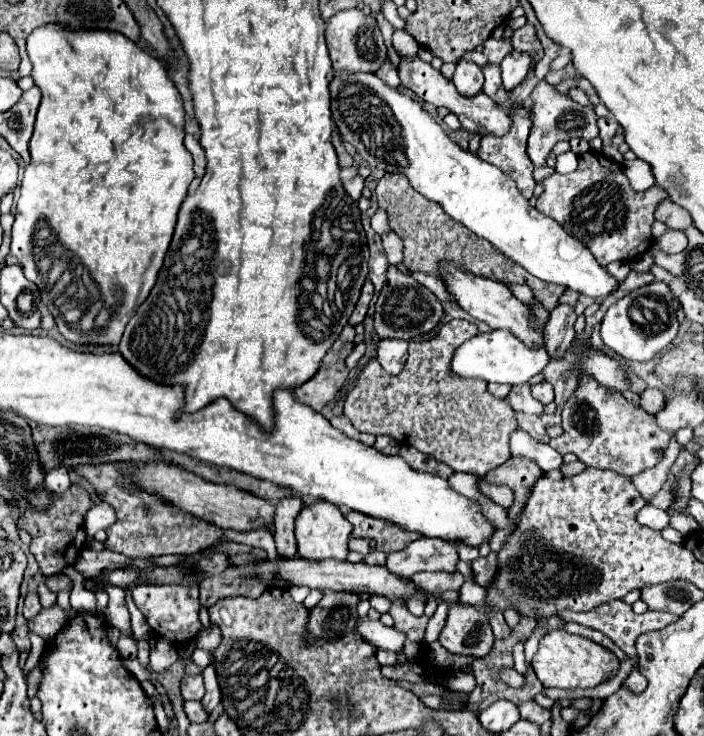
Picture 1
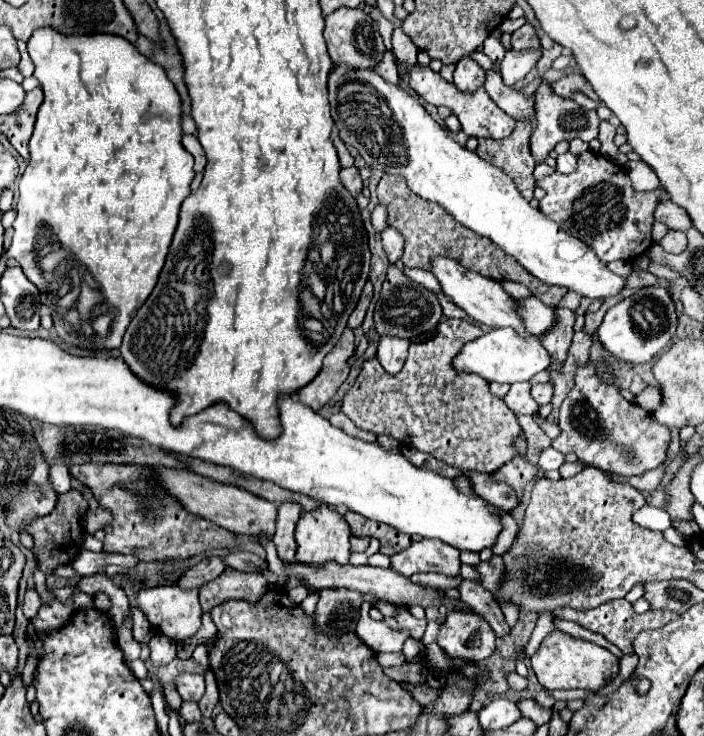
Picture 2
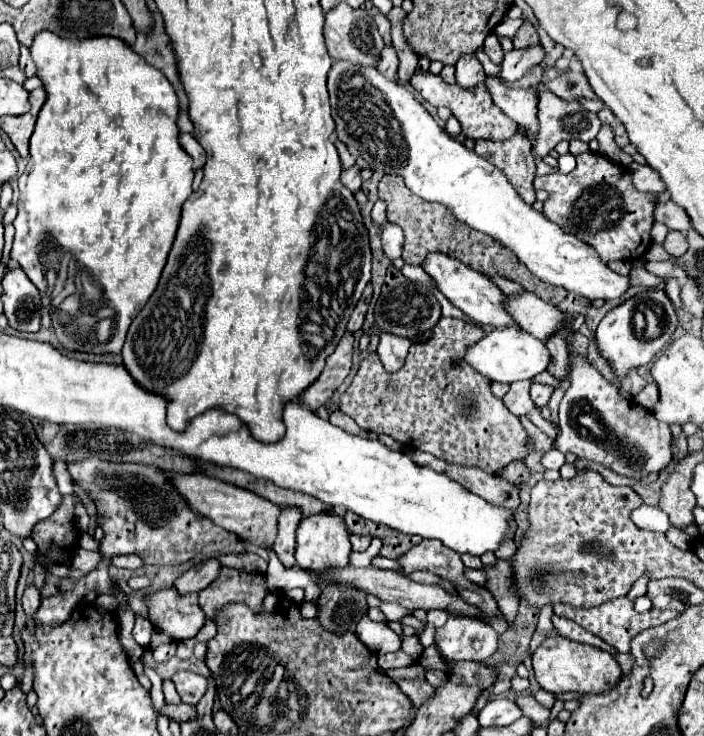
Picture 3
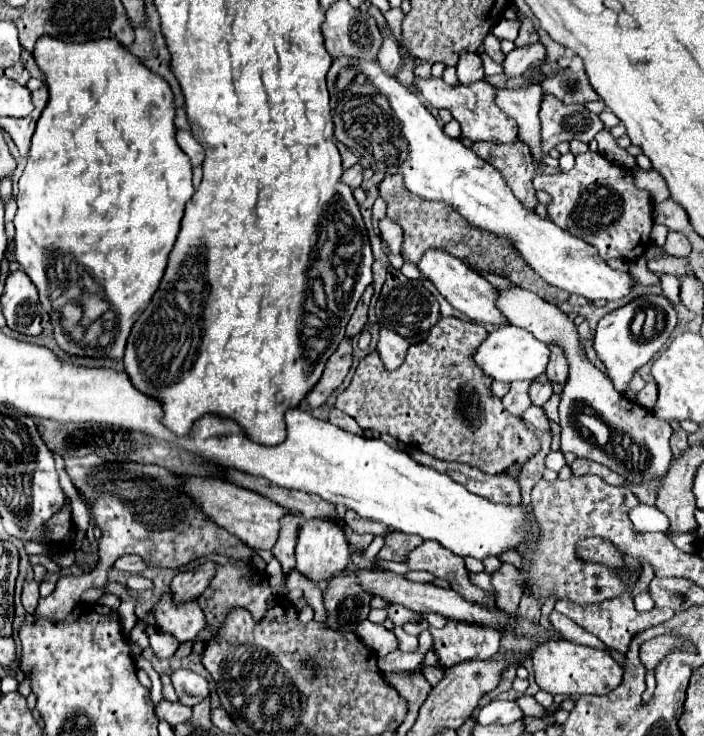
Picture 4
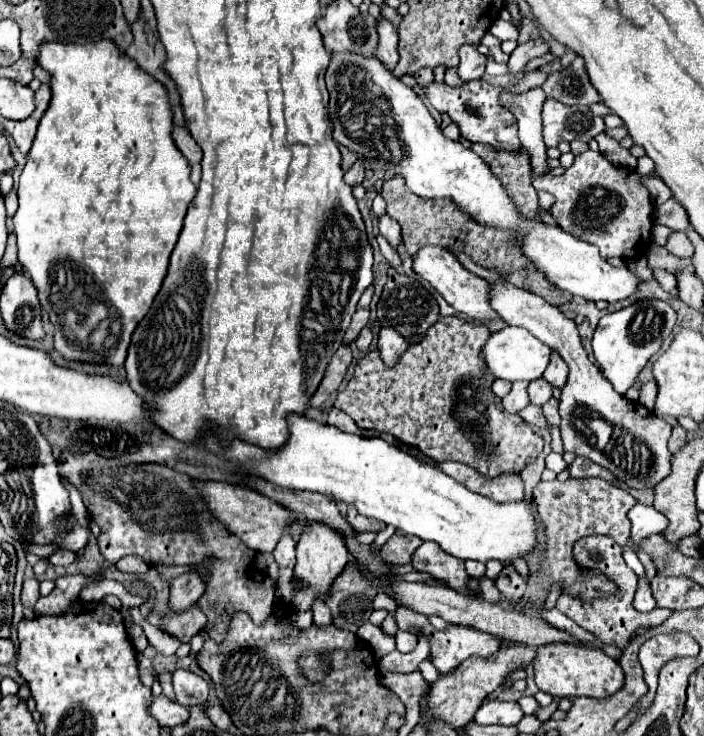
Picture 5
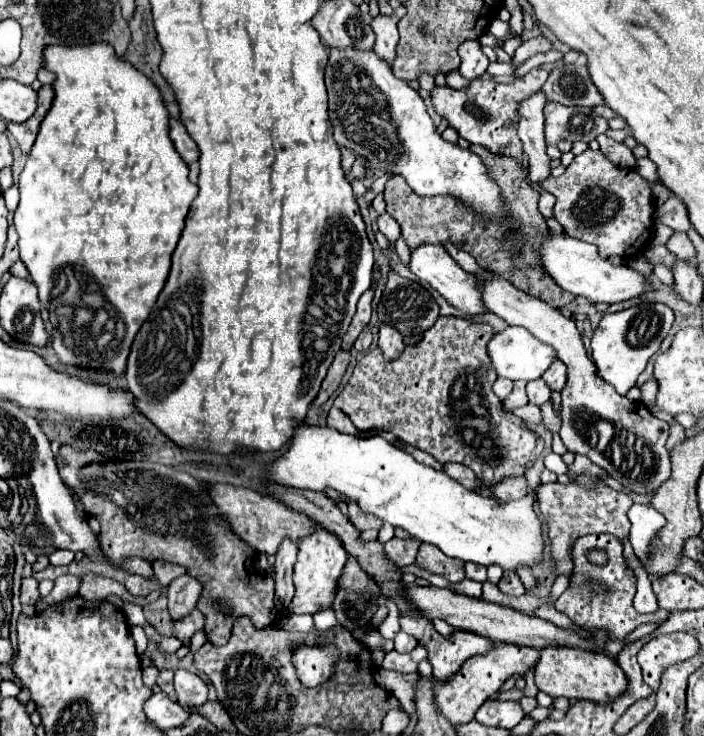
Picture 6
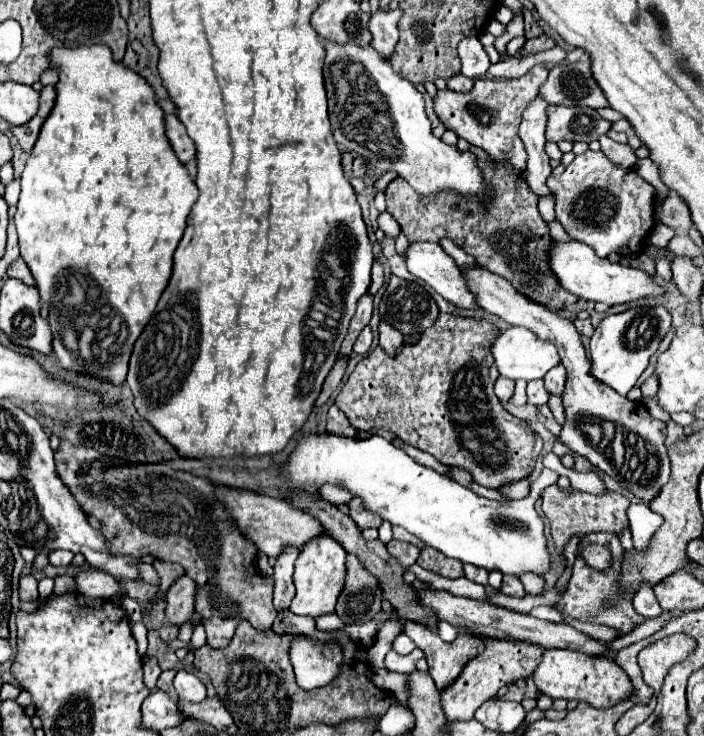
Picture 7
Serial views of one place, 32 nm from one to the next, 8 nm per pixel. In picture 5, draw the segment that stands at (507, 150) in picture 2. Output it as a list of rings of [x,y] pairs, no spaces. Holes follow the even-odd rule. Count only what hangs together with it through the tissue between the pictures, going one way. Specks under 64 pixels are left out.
[[[484,144],[470,146],[490,168],[500,176],[504,188],[512,200],[516,200],[516,208],[528,216],[528,220],[542,220],[538,212],[538,194],[532,186],[532,166],[528,162],[528,154],[522,150],[518,154],[494,150]]]

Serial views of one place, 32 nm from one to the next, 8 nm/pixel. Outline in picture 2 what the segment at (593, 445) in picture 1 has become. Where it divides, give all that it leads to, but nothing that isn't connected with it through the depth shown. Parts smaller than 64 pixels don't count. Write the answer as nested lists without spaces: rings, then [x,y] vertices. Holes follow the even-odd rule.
[[[580,366],[574,374],[574,386],[560,406],[560,436],[552,442],[552,448],[562,454],[574,452],[580,462],[596,466],[622,476],[640,476],[648,470],[654,470],[666,462],[670,430],[664,424],[656,424],[656,418],[640,408],[636,402],[622,398],[616,386],[606,384],[596,376],[592,366]],[[590,412],[596,412],[598,430],[590,430],[582,424],[582,418]]]

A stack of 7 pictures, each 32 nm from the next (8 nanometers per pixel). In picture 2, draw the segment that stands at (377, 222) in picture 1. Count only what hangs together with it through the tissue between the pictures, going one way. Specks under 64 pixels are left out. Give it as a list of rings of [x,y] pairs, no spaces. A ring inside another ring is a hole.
[[[376,204],[376,208],[372,210],[372,224],[378,232],[382,232],[388,224],[386,224],[386,206],[384,204]]]

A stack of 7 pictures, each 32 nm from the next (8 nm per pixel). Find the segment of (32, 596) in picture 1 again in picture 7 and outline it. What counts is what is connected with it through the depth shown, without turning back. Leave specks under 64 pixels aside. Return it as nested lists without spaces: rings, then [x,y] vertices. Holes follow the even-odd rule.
[[[32,574],[20,576],[18,590],[20,590],[20,600],[36,600],[38,598],[38,580]]]

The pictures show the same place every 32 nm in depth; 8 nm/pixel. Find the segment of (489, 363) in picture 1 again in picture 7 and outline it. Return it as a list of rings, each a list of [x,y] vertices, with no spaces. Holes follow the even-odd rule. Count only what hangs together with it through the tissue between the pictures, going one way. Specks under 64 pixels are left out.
[[[512,326],[506,332],[502,332],[496,338],[494,346],[492,346],[492,354],[494,354],[494,360],[496,360],[498,372],[506,378],[512,378],[512,380],[518,380],[518,378],[522,378],[522,380],[544,378],[544,374],[550,368],[560,364],[560,356],[558,356],[556,346],[550,340],[538,338],[532,330],[522,328],[522,326]]]

